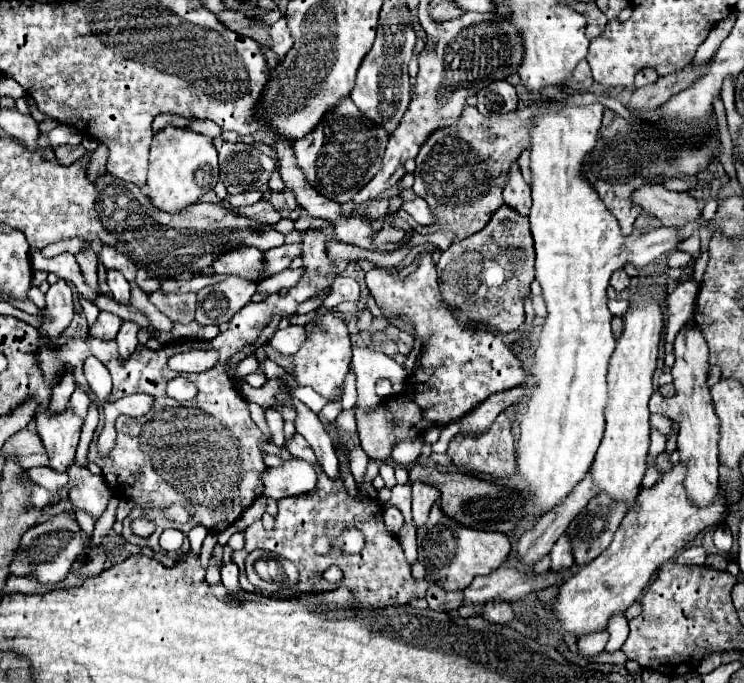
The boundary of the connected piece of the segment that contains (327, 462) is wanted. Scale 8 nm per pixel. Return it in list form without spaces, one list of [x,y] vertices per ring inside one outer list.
[[[287,400],[287,402],[283,402],[283,406],[295,408],[295,412],[297,412],[297,416],[295,416],[297,432],[313,448],[317,462],[321,464],[323,472],[329,478],[337,478],[339,476],[339,460],[337,460],[337,454],[335,454],[335,446],[333,446],[331,436],[325,430],[325,424],[319,420],[319,416],[299,400]]]

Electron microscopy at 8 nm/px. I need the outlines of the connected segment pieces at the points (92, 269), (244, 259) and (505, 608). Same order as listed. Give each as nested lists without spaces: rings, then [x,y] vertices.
[[[85,250],[85,252],[75,254],[75,258],[77,258],[77,264],[81,266],[81,272],[83,272],[87,284],[93,290],[97,290],[97,264],[99,264],[97,254],[93,250]]]
[[[237,246],[225,252],[219,260],[213,262],[217,274],[233,274],[247,280],[257,280],[263,272],[263,258],[261,250],[253,246]]]
[[[499,600],[493,604],[487,604],[487,608],[483,608],[483,618],[495,624],[507,624],[513,620],[513,608],[509,602]]]

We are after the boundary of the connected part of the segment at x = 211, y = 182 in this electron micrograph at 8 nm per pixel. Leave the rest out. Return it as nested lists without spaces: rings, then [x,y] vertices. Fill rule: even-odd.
[[[165,126],[153,136],[147,188],[157,208],[165,212],[181,212],[185,206],[195,204],[203,194],[212,190],[219,180],[217,150],[209,136],[197,134],[187,128]]]

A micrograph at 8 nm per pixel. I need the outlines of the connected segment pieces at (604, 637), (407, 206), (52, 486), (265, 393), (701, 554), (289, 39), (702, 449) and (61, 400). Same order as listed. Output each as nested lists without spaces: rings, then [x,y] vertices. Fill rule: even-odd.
[[[603,630],[603,632],[589,632],[589,636],[583,636],[577,644],[579,644],[579,652],[587,654],[587,656],[593,656],[593,654],[599,654],[605,650],[605,644],[609,640],[609,632]]]
[[[415,198],[411,202],[405,202],[403,204],[403,210],[407,214],[411,214],[421,226],[429,226],[429,224],[435,224],[437,222],[437,220],[433,220],[433,212],[429,212],[429,206],[421,198]]]
[[[31,468],[25,471],[25,476],[33,478],[33,482],[41,484],[43,488],[49,488],[51,494],[69,482],[67,472],[55,472],[53,468]]]
[[[271,378],[267,380],[267,384],[263,388],[251,388],[249,384],[243,384],[241,386],[241,394],[249,400],[249,402],[255,402],[263,408],[269,408],[269,406],[277,406],[277,394],[279,392],[285,392],[289,390],[289,384],[283,380],[283,378]]]
[[[689,546],[677,556],[675,562],[679,562],[679,564],[705,564],[705,558],[707,558],[707,552],[703,546]]]
[[[281,18],[279,22],[275,22],[271,26],[271,38],[273,38],[273,52],[279,58],[283,58],[293,46],[293,36],[291,36],[287,24],[285,24],[285,18]]]
[[[689,320],[689,324],[685,324],[685,328],[677,334],[673,354],[675,354],[675,364],[671,368],[671,374],[673,374],[675,396],[663,398],[659,392],[655,392],[651,396],[649,410],[651,414],[661,414],[671,418],[679,426],[677,448],[679,448],[681,460],[687,464],[685,488],[687,488],[689,500],[697,506],[707,506],[717,496],[717,482],[719,482],[719,474],[717,474],[719,420],[717,420],[717,414],[713,412],[713,400],[709,396],[709,386],[707,386],[707,374],[709,374],[707,344],[697,324],[693,324],[693,320]]]
[[[69,370],[63,376],[61,383],[57,384],[53,388],[53,396],[51,396],[51,408],[55,412],[61,412],[67,402],[69,402],[69,396],[75,392],[77,388],[72,370]]]

